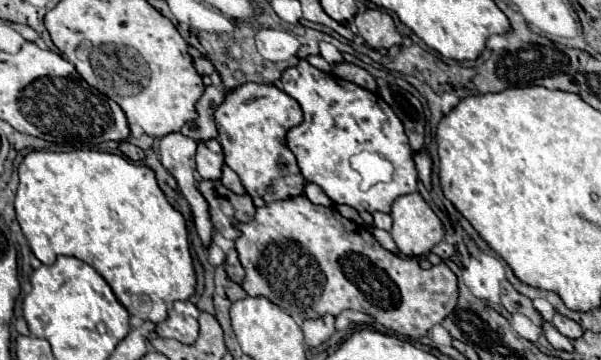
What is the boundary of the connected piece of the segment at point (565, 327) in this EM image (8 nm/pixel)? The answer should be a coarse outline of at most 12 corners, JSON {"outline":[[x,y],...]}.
{"outline":[[561,313],[555,315],[553,325],[567,339],[579,339],[583,327]]}

